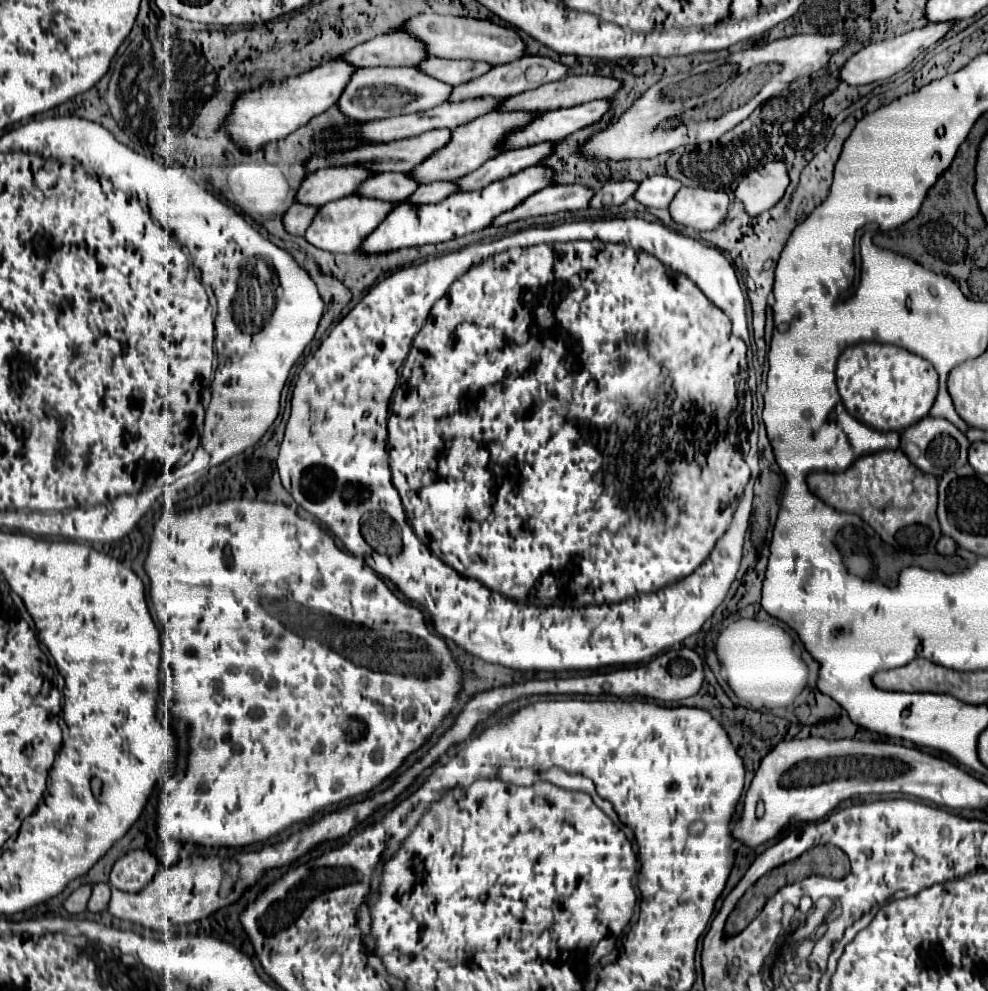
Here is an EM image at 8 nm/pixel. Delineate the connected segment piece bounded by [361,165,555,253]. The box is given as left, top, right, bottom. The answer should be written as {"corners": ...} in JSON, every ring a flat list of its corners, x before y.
{"corners":[[531,165,531,167,511,175,507,179,493,181,483,189,455,193,441,203,415,205,415,203,405,201,403,205,397,205,385,217,385,221,363,241,361,251,365,251,365,253,387,253,387,251,395,251,401,247,419,247,419,245,427,245,427,243,443,243,443,241,451,241,455,237,477,233,481,229,491,227,495,217,515,209,527,197,531,197,533,193,547,189,551,185,555,185,555,169,549,169,547,165]]}

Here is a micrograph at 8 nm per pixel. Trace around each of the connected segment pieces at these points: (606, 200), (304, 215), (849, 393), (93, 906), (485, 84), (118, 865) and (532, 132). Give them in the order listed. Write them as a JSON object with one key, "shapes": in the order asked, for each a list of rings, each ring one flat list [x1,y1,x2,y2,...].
{"shapes":[[[615,181,607,183,599,193,595,193,591,207,613,207,613,205,623,205,627,199,633,197,637,191,639,183,637,181]],[[295,201,295,203,287,209,287,213,285,213,285,217,283,217,283,223,285,223,285,227,287,227,293,235,303,237,305,231,307,231,307,227,311,225,311,221,313,221,315,215,317,215,317,209,319,209,317,205,305,205,305,203]],[[857,343,847,347,839,361,837,361,837,387,839,395,843,399,845,409,849,415,853,415,857,421,877,429,877,431,905,431,907,427,915,425,923,417,929,415,935,397,937,397,937,371,935,367,925,361,923,357,895,347,895,345,883,345,883,343]],[[97,883,93,887,93,895,89,899,89,905,87,909,97,913,97,911,105,911,107,905,109,905,109,899,111,899,111,885,109,883]],[[525,55,517,61,505,63,505,65,495,65,489,73,485,73,483,77,477,77,475,81,469,81,467,85,459,85,455,87,455,97,451,97,451,101,463,101,463,97,513,97,517,93,529,91,529,89,537,89,545,83,551,81,559,81,563,77,567,77,569,73,569,65,555,61,551,57,541,57,541,55]],[[133,849,115,861,111,871,111,885,121,891,137,893,157,875,159,867,161,859,155,853,147,849]],[[589,101,577,107,569,107,569,109,555,109,549,113,539,115,535,121,531,121,531,125,527,125,525,129,517,129,513,131,507,139,503,149,517,149,517,147,527,147,527,145,535,145,541,141,561,141,567,135,599,123,601,117,609,111,611,101]]]}

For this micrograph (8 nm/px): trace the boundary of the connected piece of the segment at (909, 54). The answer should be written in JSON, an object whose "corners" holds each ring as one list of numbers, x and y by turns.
{"corners":[[943,21,943,23,927,23,925,27,921,29,913,29,905,35,899,35,899,37,893,37,893,39,887,39,883,43,873,43,873,45,867,45,865,49,861,49,857,55,853,55,845,67,841,69,841,79,847,81,849,85,865,85,865,83,873,83,873,81,881,81,881,79,887,79,891,75,895,75,897,71,905,69,919,53,923,53,927,47,935,45,937,41,941,41,955,25,957,21]]}

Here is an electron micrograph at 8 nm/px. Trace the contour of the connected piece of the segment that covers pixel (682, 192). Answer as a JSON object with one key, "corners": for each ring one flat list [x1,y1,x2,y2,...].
{"corners":[[683,187,673,197,669,211,671,217,699,231,711,231,725,217,729,197,723,191,709,191,703,187]]}

